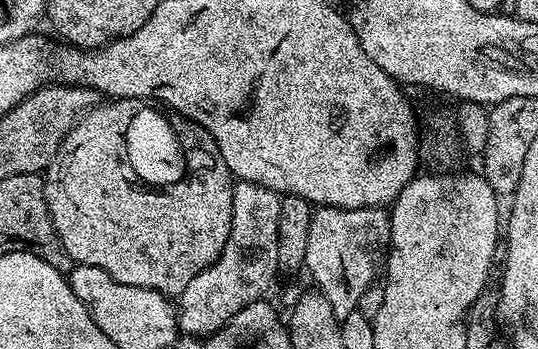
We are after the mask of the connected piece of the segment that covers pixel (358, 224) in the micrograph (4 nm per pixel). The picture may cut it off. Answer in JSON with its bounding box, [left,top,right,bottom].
[305,207,390,320]

